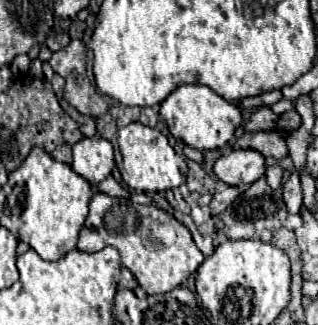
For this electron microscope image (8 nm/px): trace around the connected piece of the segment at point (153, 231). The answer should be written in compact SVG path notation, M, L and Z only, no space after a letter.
M94 192L90 214L78 238L78 248L82 252L98 252L104 246L114 246L120 252L122 264L134 274L146 294L164 294L178 288L204 262L190 230L168 212L152 204L134 206L126 198L112 198L108 194Z

